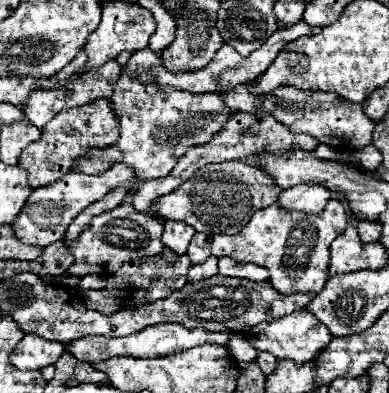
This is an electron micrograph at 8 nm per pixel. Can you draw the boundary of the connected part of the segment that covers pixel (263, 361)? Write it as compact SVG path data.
M258 353L256 363L258 363L258 367L260 367L266 375L270 375L270 373L276 369L276 357L274 357L272 353Z

